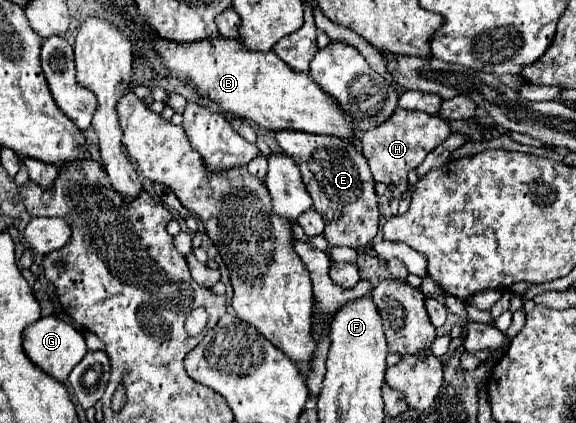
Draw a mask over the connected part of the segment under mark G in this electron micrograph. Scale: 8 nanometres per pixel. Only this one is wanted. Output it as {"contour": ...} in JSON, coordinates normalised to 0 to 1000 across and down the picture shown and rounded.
{"contour":[[[97,747],[69,752],[69,757],[63,757],[59,766],[45,771],[42,794],[38,794],[38,809],[42,809],[42,832],[45,832],[45,842],[49,842],[66,870],[73,870],[80,884],[87,884],[90,894],[97,894],[101,903],[111,903],[111,898],[118,894],[122,875],[125,875],[125,870],[149,842],[149,832],[153,832],[142,785],[135,785],[128,771],[101,757]]]}

